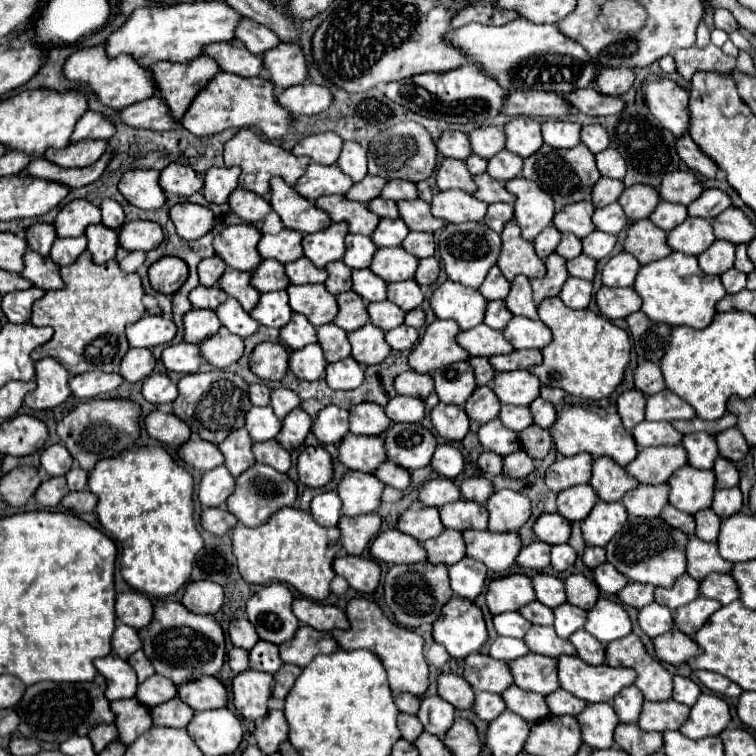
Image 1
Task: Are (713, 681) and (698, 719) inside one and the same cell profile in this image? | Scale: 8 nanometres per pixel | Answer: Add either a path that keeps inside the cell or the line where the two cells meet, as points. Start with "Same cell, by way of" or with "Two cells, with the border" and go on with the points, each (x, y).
Two cells, with the border (712, 693), (722, 696), (723, 698), (728, 700)

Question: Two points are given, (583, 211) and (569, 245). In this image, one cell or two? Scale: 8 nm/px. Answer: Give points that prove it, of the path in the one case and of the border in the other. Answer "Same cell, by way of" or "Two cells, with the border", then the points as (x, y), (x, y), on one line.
Two cells, with the border (561, 234), (571, 233), (581, 240)

